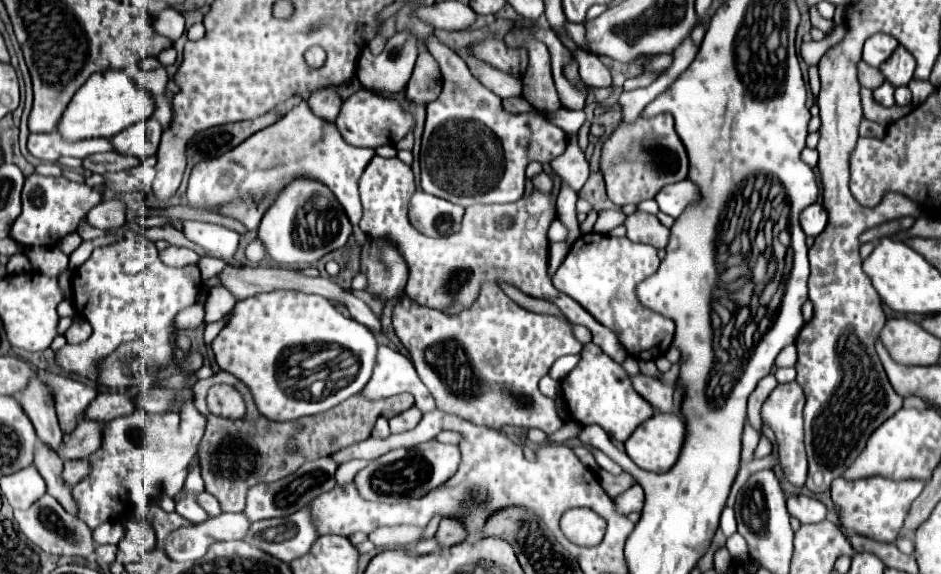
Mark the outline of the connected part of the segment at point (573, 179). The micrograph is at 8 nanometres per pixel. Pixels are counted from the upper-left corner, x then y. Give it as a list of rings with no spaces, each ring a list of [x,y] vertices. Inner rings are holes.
[[[571,133],[569,141],[567,141],[567,151],[563,155],[559,155],[555,161],[551,161],[551,167],[557,169],[557,175],[565,181],[569,181],[569,185],[579,191],[583,187],[583,183],[589,177],[589,163],[585,159],[585,153],[579,147],[579,135]]]

